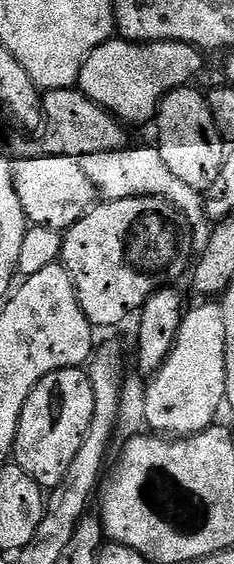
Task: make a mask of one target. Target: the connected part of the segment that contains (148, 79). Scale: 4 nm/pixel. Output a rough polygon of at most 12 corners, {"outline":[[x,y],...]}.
{"outline":[[110,38],[77,84],[126,125],[196,81],[202,49]]}

